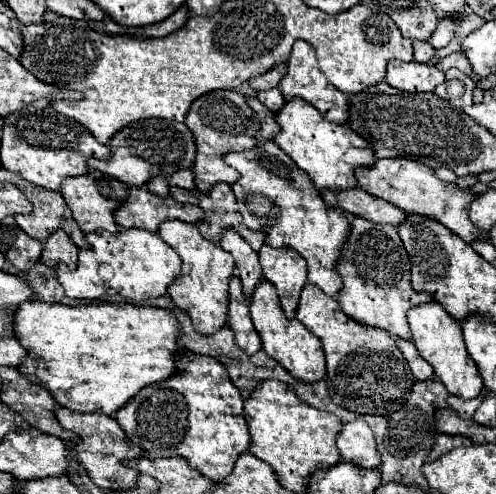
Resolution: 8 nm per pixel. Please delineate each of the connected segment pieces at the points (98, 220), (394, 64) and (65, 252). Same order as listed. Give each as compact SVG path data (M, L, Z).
M86 174L86 176L68 176L62 180L60 194L64 196L66 204L70 206L74 220L78 222L82 232L96 232L96 230L108 230L108 232L118 232L118 224L114 222L114 210L122 204L126 198L124 184L116 178L108 178L104 174Z
M390 60L386 68L384 80L404 92L432 92L438 84L442 84L444 72L440 72L432 64L420 64L420 62L400 62Z
M60 230L52 232L50 238L44 242L40 260L48 266L56 266L58 262L64 262L64 264L68 264L68 268L76 268L78 246L64 232L60 232Z

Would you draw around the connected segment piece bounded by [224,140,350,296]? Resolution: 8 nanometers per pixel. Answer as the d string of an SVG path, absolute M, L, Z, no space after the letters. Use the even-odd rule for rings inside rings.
M270 140L258 142L252 150L228 152L224 160L240 174L240 180L232 184L232 190L244 222L252 230L264 232L268 246L294 248L308 262L308 282L316 284L328 296L334 296L340 290L340 276L336 274L334 264L350 228L348 212L330 208L320 198L308 174Z

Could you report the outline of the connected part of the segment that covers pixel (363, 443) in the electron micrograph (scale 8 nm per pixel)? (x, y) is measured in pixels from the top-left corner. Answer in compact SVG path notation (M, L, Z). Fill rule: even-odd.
M362 418L344 424L336 444L346 462L362 468L378 468L380 452L376 448L376 438L372 428Z

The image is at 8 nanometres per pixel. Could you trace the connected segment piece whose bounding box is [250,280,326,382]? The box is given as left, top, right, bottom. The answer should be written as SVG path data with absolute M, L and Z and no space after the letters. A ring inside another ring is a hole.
M262 280L256 286L254 296L250 298L250 316L252 316L254 328L262 338L262 348L274 360L278 360L290 374L294 374L304 382L314 382L324 376L326 364L324 364L324 352L322 352L320 340L310 330L306 330L306 326L296 318L286 320L286 314L282 312L282 308L278 308L278 294L274 292L272 284L266 284L266 280Z

